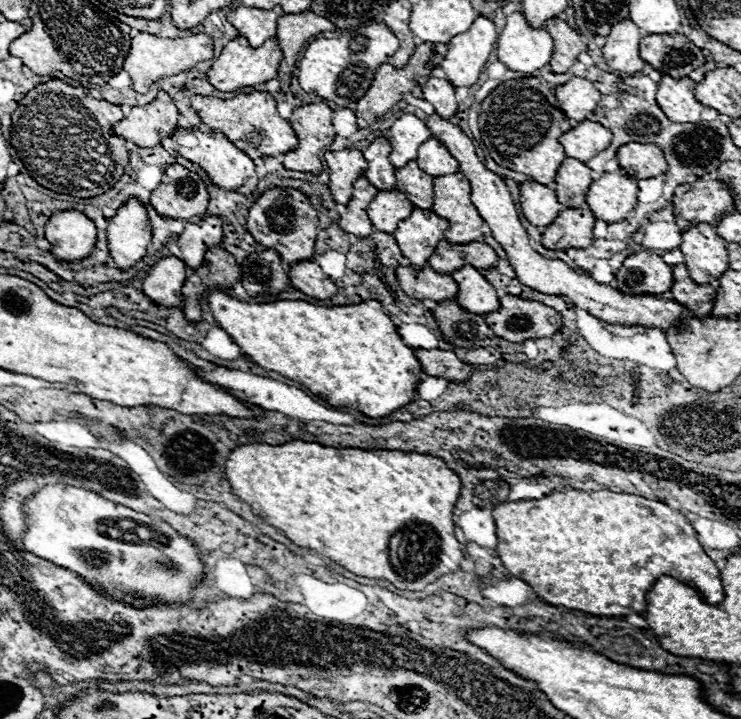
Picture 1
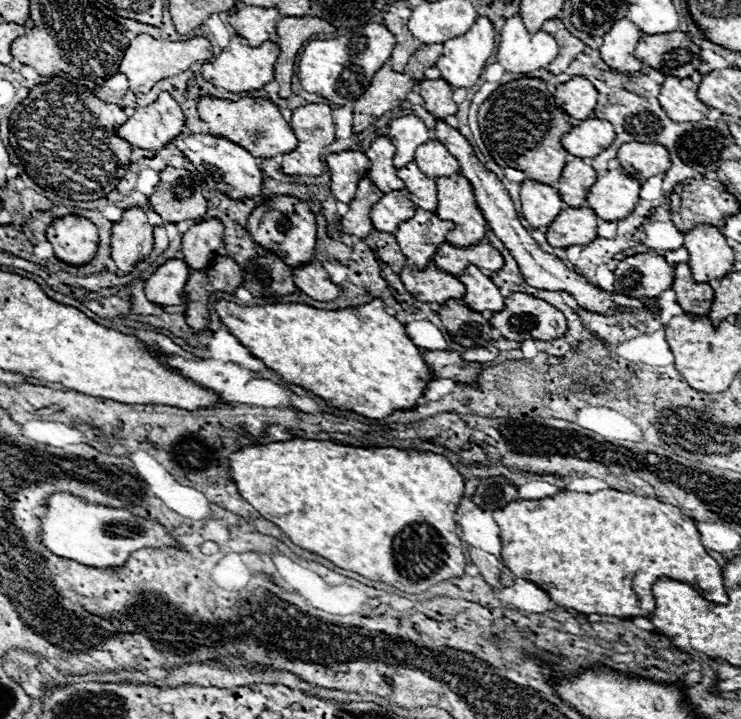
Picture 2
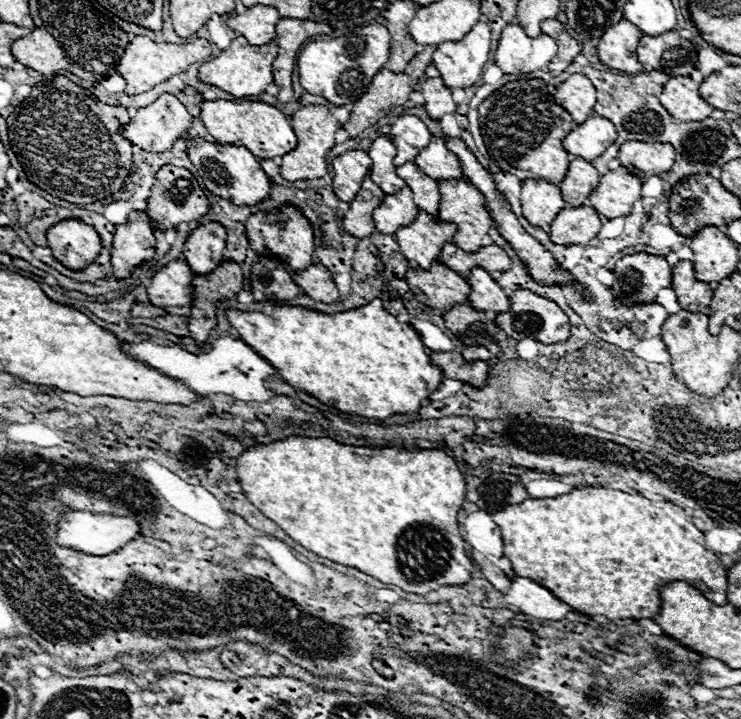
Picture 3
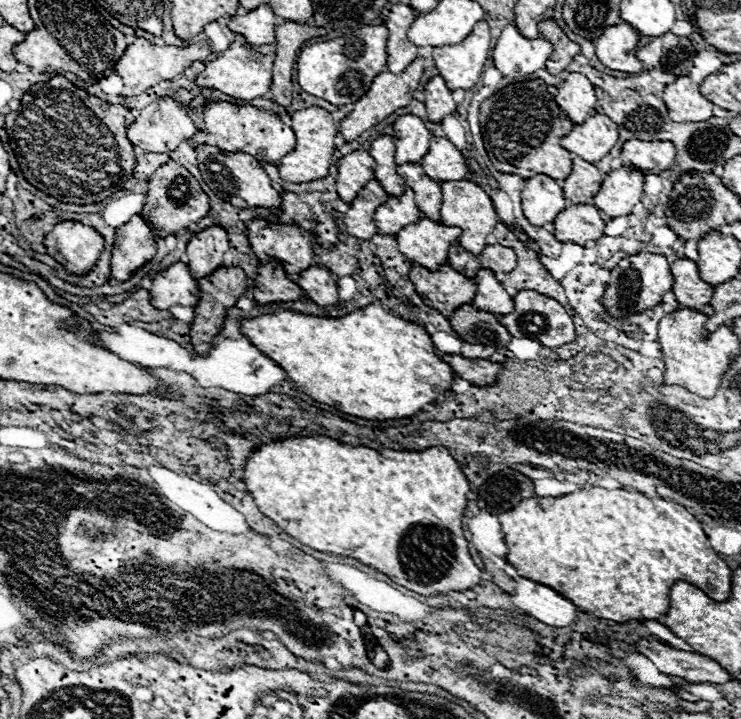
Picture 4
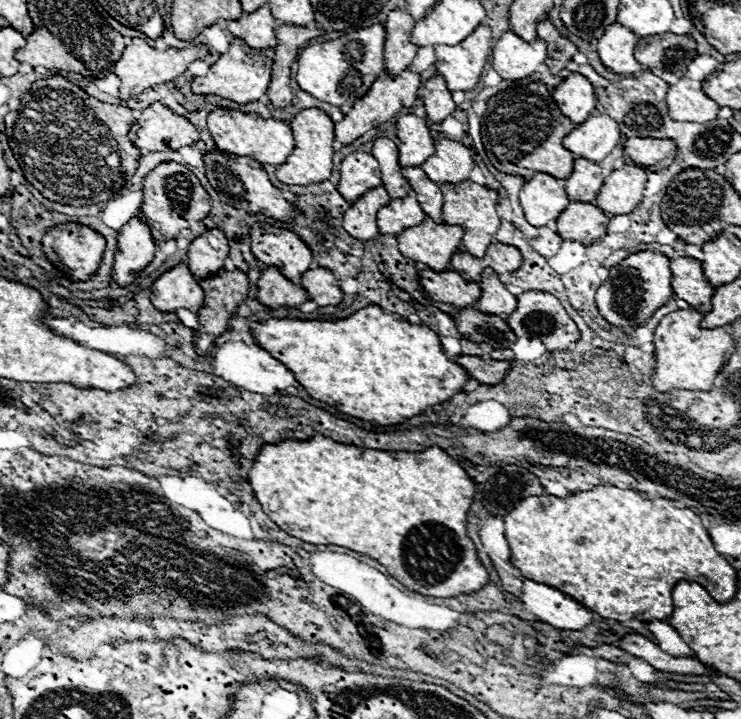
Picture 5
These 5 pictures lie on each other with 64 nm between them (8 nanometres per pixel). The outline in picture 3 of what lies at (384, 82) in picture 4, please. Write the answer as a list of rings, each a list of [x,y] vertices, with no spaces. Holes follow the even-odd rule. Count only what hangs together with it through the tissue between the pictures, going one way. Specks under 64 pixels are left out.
[[[438,46],[424,48],[422,52],[418,52],[418,54],[410,60],[406,72],[402,72],[402,74],[394,74],[394,72],[382,68],[382,70],[374,76],[374,80],[372,80],[368,92],[366,92],[358,102],[354,102],[354,110],[352,110],[350,122],[344,124],[346,132],[350,134],[350,138],[356,138],[362,130],[366,130],[368,126],[376,124],[380,118],[384,118],[392,108],[402,106],[402,104],[408,100],[408,94],[410,94],[410,92],[412,92],[412,90],[414,90],[414,88],[424,80],[424,68],[432,64],[432,54],[436,52],[436,48],[438,48]]]

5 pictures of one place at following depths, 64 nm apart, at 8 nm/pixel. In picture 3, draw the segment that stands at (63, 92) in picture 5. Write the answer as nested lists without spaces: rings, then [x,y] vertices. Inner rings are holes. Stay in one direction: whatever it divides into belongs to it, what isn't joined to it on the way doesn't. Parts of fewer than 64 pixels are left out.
[[[54,76],[48,82],[36,84],[32,94],[14,108],[8,116],[10,146],[18,156],[28,180],[52,196],[74,204],[90,204],[102,200],[122,188],[132,170],[132,144],[120,136],[122,126],[130,116],[122,106],[110,106],[92,96],[90,90],[76,86],[66,76]]]

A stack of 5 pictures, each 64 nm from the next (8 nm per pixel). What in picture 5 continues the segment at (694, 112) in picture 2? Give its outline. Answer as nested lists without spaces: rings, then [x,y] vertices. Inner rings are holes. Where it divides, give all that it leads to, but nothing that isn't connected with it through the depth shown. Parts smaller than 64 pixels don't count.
[[[680,78],[666,92],[666,104],[672,120],[680,122],[710,122],[720,106],[702,92],[702,84],[690,78]]]

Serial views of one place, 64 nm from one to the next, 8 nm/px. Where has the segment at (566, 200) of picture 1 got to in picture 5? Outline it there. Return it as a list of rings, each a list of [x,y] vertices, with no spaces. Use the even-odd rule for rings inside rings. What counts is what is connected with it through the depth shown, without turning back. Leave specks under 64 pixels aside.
[[[574,158],[574,170],[564,180],[564,190],[572,200],[594,202],[602,188],[604,178],[606,172],[598,164],[584,158]]]

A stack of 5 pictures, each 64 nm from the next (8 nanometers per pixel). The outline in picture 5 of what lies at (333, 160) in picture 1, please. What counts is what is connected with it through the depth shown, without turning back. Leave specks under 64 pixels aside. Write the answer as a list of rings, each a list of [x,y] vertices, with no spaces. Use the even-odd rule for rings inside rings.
[[[368,152],[348,154],[340,166],[338,192],[342,194],[342,198],[354,202],[358,200],[360,194],[364,194],[374,186],[382,186],[376,158]]]

